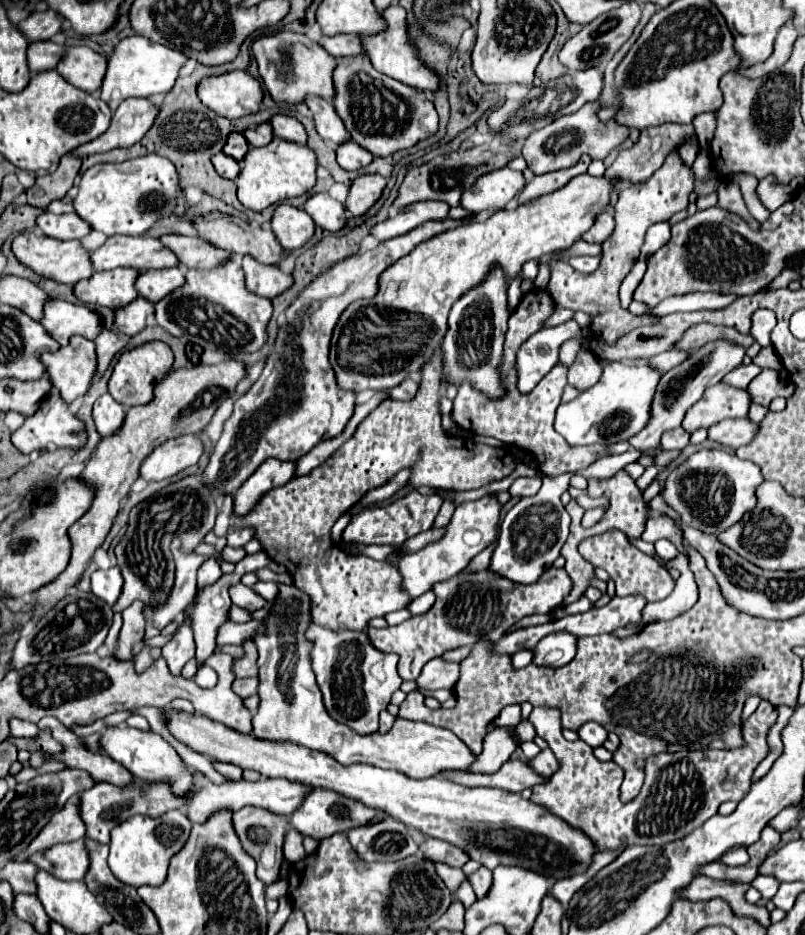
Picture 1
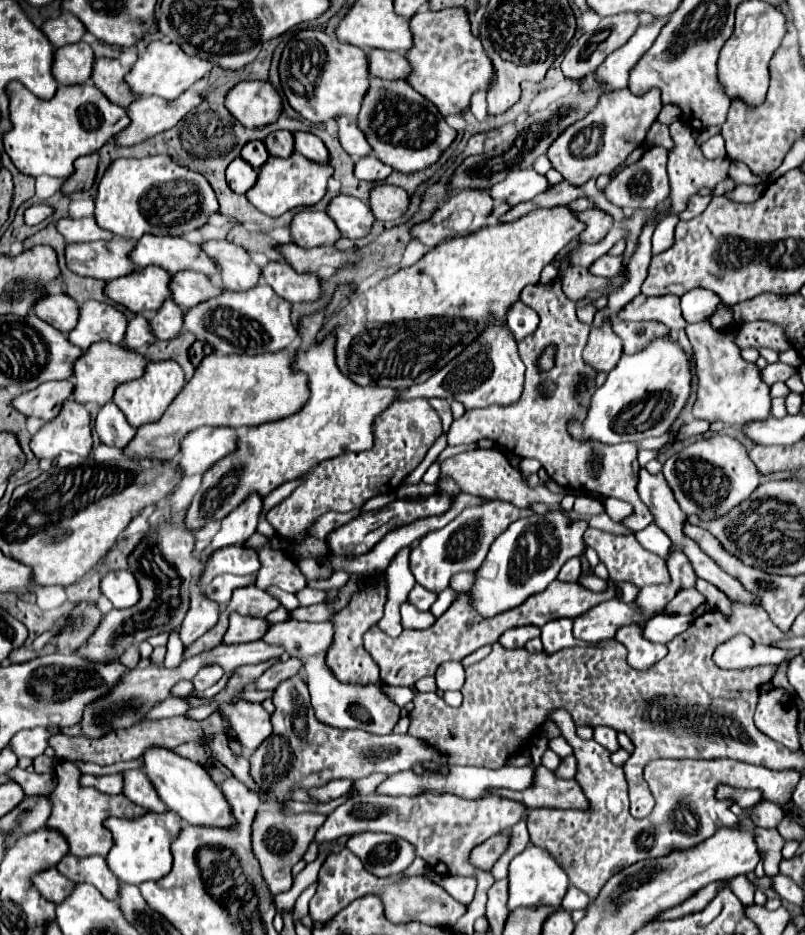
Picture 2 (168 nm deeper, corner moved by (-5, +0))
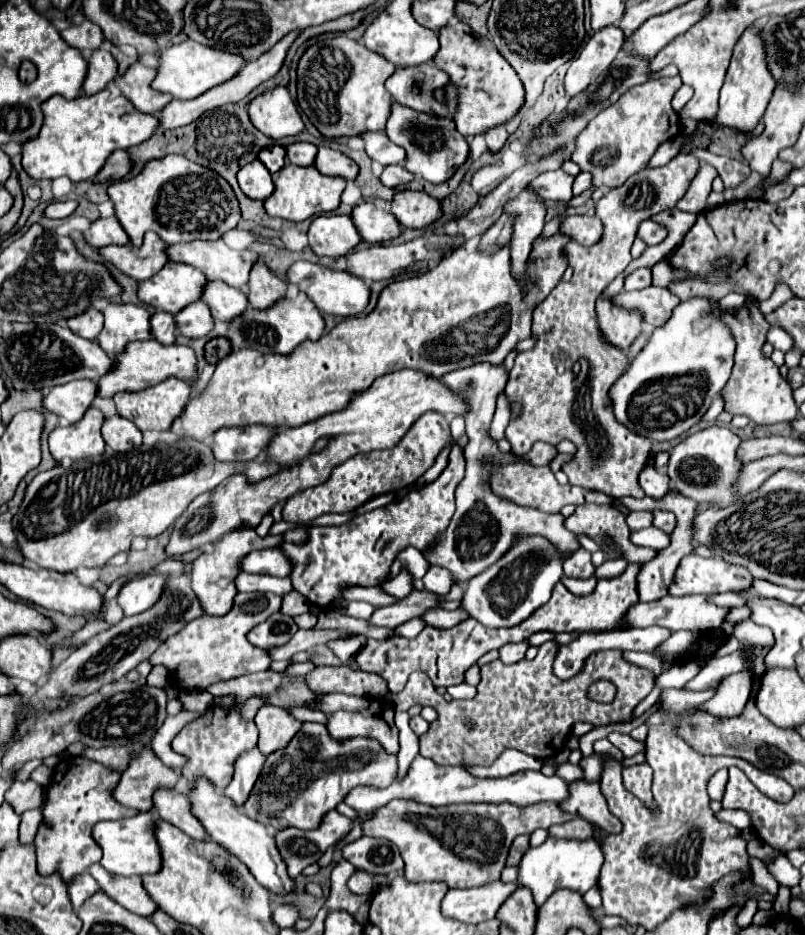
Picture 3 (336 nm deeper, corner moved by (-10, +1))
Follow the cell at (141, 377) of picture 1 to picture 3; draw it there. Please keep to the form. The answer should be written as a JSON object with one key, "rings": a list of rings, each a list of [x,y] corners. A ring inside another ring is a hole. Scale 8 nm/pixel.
{"rings":[[[167,377],[167,381],[161,381],[151,389],[141,389],[139,393],[117,393],[113,399],[119,415],[135,423],[141,431],[147,431],[147,429],[167,431],[173,419],[185,409],[189,395],[191,395],[191,387],[187,385],[187,381],[179,381],[177,377]]]}

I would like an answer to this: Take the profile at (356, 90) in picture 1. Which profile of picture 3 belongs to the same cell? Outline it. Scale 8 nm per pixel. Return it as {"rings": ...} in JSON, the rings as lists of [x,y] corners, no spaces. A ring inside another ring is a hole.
{"rings":[[[391,103],[391,117],[387,119],[385,135],[407,151],[407,161],[403,167],[429,183],[447,181],[469,155],[467,139],[461,133],[457,135],[455,123],[451,119],[435,117],[435,113],[415,113],[415,109],[407,109],[399,103]]]}

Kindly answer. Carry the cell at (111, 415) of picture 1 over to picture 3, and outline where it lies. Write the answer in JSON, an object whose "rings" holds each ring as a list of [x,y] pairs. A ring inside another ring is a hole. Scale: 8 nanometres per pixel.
{"rings":[[[117,413],[105,417],[101,435],[113,451],[129,451],[141,445],[141,431],[131,421],[119,417]]]}

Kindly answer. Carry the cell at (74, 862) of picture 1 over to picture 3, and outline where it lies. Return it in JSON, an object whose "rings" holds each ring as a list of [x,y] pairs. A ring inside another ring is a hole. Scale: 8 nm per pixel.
{"rings":[[[99,863],[91,865],[87,871],[91,877],[95,877],[101,891],[105,895],[109,895],[113,901],[117,901],[119,905],[123,905],[127,911],[147,917],[157,909],[157,905],[151,901],[147,891],[143,889],[139,877],[135,877],[135,875],[133,877],[111,875]]]}

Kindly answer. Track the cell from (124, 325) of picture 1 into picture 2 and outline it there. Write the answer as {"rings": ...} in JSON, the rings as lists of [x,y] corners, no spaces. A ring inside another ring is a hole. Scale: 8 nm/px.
{"rings":[[[166,300],[166,306],[158,310],[156,316],[150,318],[150,326],[158,340],[172,340],[180,334],[184,324],[184,312],[174,300]]]}

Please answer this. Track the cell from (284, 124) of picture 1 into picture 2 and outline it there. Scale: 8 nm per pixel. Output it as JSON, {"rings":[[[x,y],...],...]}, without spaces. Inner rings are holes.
{"rings":[[[296,132],[294,140],[296,140],[296,152],[300,152],[302,156],[306,156],[312,162],[328,164],[328,160],[330,160],[328,148],[324,146],[324,142],[318,136],[314,136],[310,132]]]}

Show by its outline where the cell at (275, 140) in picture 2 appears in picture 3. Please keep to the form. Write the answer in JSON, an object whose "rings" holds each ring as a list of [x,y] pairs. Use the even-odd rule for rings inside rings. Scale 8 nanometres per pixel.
{"rings":[[[293,143],[293,145],[287,145],[287,159],[293,163],[293,165],[313,165],[315,163],[315,153],[317,153],[317,147],[313,143]]]}

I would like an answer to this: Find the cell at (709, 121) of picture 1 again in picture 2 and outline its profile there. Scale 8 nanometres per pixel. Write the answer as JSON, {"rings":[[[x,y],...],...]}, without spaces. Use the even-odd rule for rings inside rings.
{"rings":[[[718,134],[718,136],[712,136],[710,140],[706,140],[702,146],[702,152],[706,158],[720,158],[720,156],[726,156],[726,150],[724,150],[724,138]]]}

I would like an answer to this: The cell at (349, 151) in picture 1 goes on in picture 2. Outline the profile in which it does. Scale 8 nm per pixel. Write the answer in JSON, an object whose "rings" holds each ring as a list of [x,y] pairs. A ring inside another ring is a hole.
{"rings":[[[366,156],[356,162],[356,178],[368,180],[368,182],[380,182],[386,180],[392,174],[392,168],[382,164],[376,156]]]}

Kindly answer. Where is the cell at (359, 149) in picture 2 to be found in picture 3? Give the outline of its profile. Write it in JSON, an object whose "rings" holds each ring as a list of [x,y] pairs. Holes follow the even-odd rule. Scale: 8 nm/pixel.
{"rings":[[[361,133],[359,137],[365,141],[365,153],[371,161],[381,165],[399,165],[405,161],[405,149],[391,143],[385,133]]]}

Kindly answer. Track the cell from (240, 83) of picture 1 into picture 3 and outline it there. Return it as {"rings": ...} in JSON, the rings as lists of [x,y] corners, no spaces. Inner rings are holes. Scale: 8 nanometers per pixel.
{"rings":[[[275,87],[249,101],[251,123],[271,139],[297,135],[303,131],[301,115],[285,87]]]}

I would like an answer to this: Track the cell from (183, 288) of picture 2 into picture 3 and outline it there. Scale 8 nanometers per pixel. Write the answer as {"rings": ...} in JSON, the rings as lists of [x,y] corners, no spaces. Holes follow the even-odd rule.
{"rings":[[[209,281],[203,285],[201,301],[209,305],[211,315],[219,321],[231,321],[247,307],[247,295],[223,281]]]}

